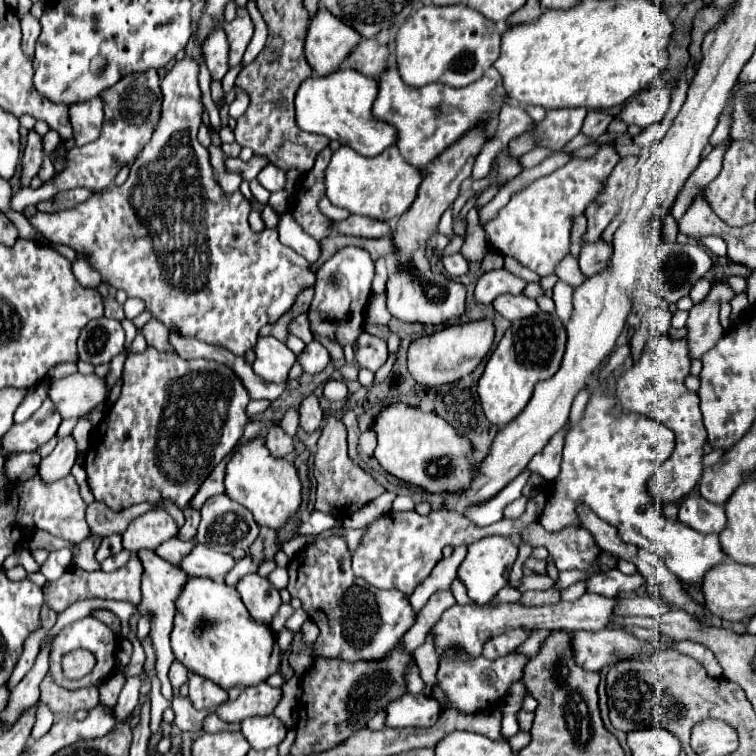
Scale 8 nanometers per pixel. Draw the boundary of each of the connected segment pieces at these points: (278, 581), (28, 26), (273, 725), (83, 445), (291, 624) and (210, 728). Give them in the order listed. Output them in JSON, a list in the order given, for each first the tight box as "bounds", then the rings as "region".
[{"bounds":[268,568,288,590],"region":[[[276,568],[270,576],[268,576],[270,584],[276,588],[276,590],[284,590],[288,586],[288,572],[286,568]]]},{"bounds":[22,14,40,60],"region":[[[26,14],[22,18],[22,52],[32,60],[34,58],[34,44],[40,34],[40,22]]]},{"bounds":[242,714,288,750],"region":[[[270,714],[264,718],[254,716],[254,718],[244,720],[242,722],[242,734],[244,732],[246,732],[246,740],[250,742],[252,748],[266,750],[270,746],[278,746],[284,740],[288,728],[280,718]]]},{"bounds":[72,418,94,455],"region":[[[81,418],[76,424],[72,432],[72,436],[74,437],[77,443],[78,455],[82,451],[86,451],[88,449],[89,439],[91,437],[93,429],[94,429],[94,426],[92,426],[91,422],[84,418]]]},{"bounds":[284,608,308,634],"region":[[[298,608],[298,610],[296,610],[296,612],[286,620],[284,628],[286,628],[286,630],[290,630],[292,634],[296,634],[296,632],[300,630],[300,626],[304,624],[304,620],[306,620],[306,618],[308,618],[308,616],[306,616],[306,612],[304,612],[302,608]]]},{"bounds":[204,712,240,732],"region":[[[212,712],[210,718],[204,722],[204,732],[224,732],[224,730],[228,730],[228,732],[240,730],[240,724],[238,724],[238,722],[234,722],[234,724],[222,722],[222,720],[218,720],[218,716]]]}]

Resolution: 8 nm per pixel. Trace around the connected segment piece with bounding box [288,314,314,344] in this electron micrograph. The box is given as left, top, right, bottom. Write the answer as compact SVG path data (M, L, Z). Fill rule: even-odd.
M300 314L298 318L294 318L290 322L290 326L288 326L288 332L294 334L294 336L298 336L300 340L304 340L306 344L314 340L314 336L310 332L310 324L308 324L308 314Z

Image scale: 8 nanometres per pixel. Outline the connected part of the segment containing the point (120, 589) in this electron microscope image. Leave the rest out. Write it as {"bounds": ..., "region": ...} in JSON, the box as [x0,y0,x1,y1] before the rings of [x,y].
{"bounds":[44,554,142,614],"region":[[[132,554],[132,558],[128,560],[126,566],[116,570],[116,572],[106,573],[102,570],[87,572],[80,568],[70,568],[62,574],[60,580],[52,582],[48,586],[48,590],[44,592],[46,596],[46,604],[48,608],[52,608],[56,614],[64,612],[68,606],[72,606],[78,600],[90,600],[90,598],[102,598],[102,600],[124,600],[130,602],[134,606],[140,604],[140,574],[142,574],[142,564],[136,558],[136,554]]]}

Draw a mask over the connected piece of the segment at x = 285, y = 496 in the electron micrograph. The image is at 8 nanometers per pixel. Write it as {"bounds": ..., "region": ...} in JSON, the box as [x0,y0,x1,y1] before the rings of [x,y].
{"bounds":[224,438,302,532],"region":[[[258,438],[236,450],[236,454],[226,466],[224,484],[226,494],[244,508],[248,508],[258,526],[272,528],[274,532],[286,526],[296,516],[302,504],[302,484],[294,464],[288,460],[272,458],[264,442]]]}

